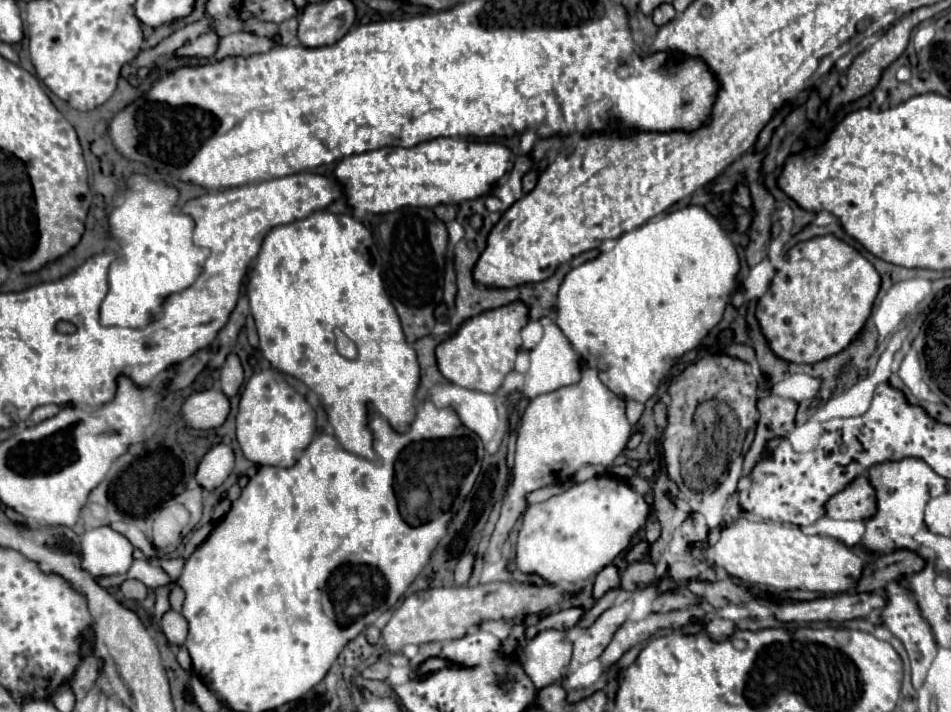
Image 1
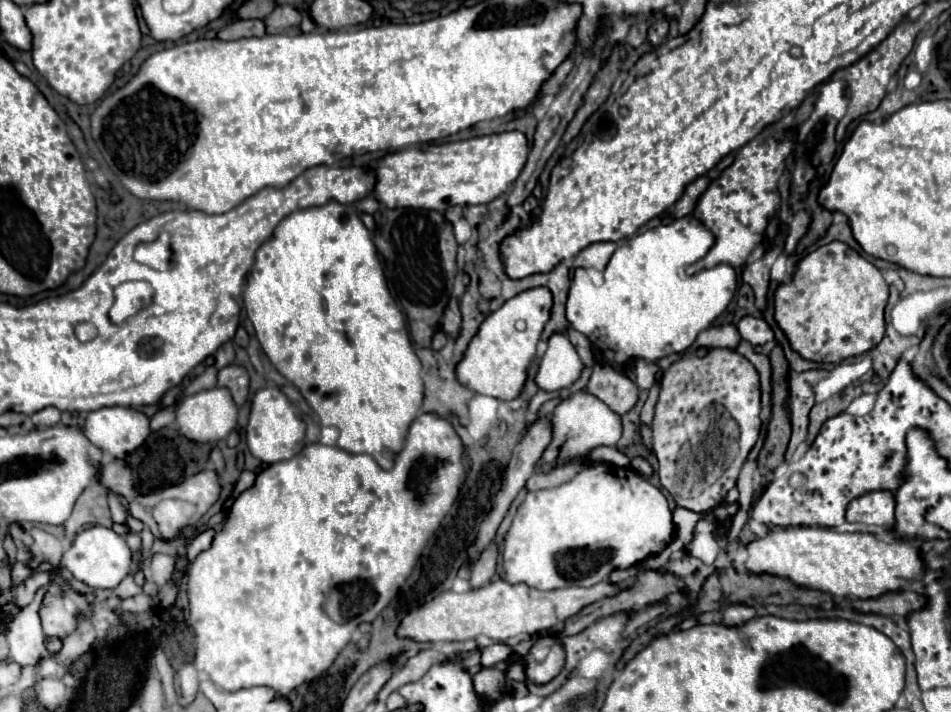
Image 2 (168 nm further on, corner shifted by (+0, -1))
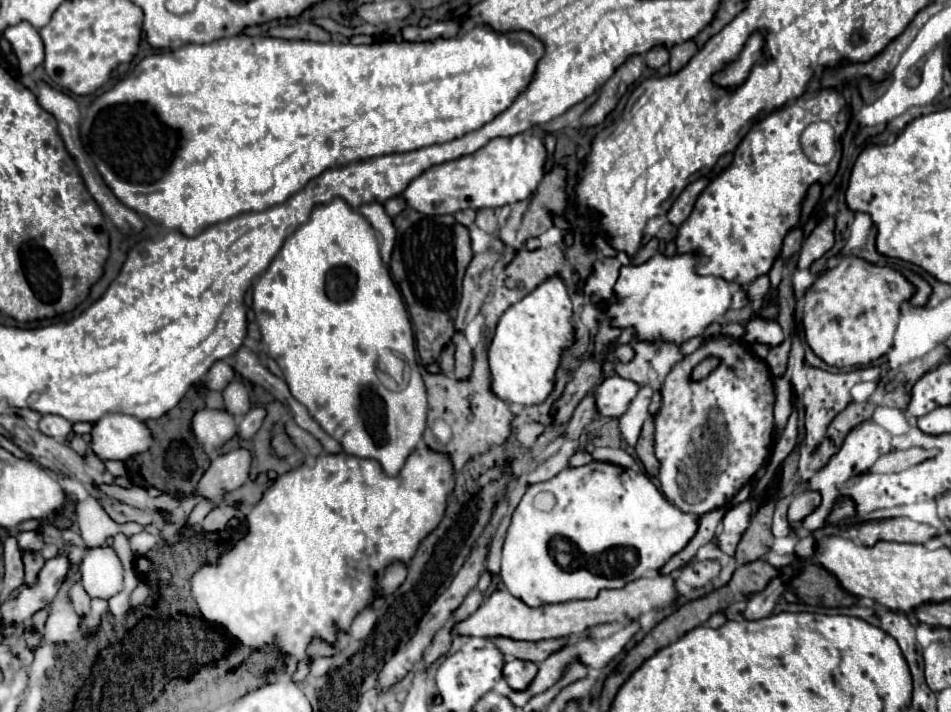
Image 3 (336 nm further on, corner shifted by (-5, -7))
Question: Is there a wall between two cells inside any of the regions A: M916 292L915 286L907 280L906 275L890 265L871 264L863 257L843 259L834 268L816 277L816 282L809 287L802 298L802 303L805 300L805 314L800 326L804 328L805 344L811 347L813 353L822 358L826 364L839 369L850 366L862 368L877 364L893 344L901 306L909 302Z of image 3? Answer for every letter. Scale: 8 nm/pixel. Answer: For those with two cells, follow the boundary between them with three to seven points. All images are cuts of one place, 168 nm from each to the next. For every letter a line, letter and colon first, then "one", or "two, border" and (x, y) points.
A: one

